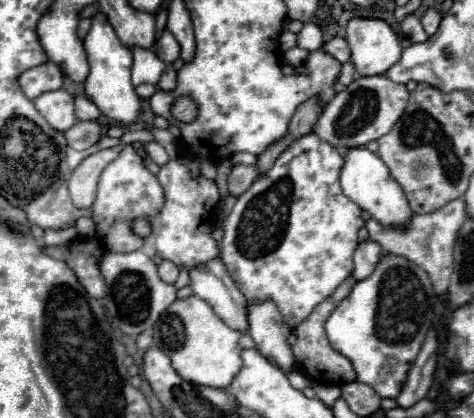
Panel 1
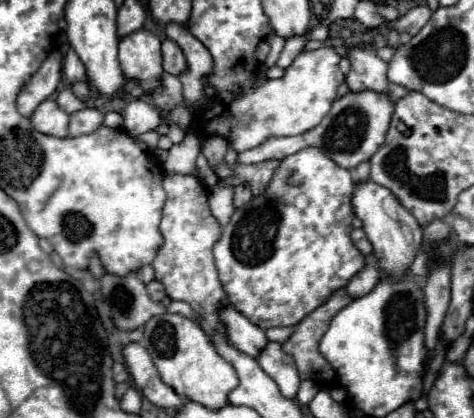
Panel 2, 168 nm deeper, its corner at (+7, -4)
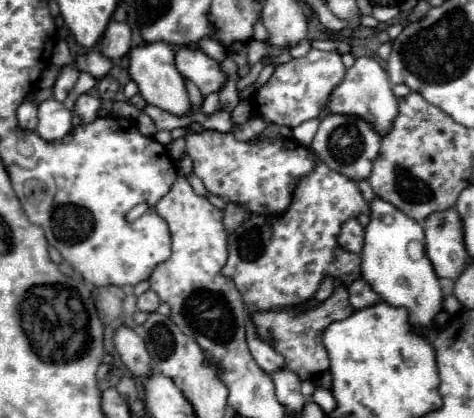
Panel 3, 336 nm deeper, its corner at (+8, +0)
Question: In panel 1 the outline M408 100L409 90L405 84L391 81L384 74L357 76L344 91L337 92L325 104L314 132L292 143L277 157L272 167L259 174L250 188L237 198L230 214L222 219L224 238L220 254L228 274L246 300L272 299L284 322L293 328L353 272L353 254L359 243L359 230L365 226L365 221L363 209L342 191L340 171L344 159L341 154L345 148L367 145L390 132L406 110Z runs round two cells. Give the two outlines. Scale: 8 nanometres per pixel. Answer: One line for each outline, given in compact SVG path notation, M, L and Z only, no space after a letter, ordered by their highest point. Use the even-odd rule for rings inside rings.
M384 74L357 76L344 91L337 92L325 104L320 119L314 126L314 133L341 153L345 148L367 145L392 130L406 110L408 100L409 90L405 84L391 81Z
M310 133L292 143L286 151L283 151L277 157L276 162L272 167L268 168L265 173L259 174L250 188L237 198L236 204L231 209L230 214L223 218L224 235L221 241L220 254L224 266L228 270L228 274L234 279L240 292L244 294L246 300L260 301L266 298L272 299L278 306L278 310L282 314L284 322L291 328L296 327L297 324L302 323L314 308L328 298L328 296L336 290L336 287L342 283L354 270L353 254L356 246L358 246L358 233L361 227L365 226L365 221L362 217L363 209L360 209L354 201L351 201L342 191L340 184L340 171L344 163L341 158L341 152L334 149L332 145L324 141L316 133Z

